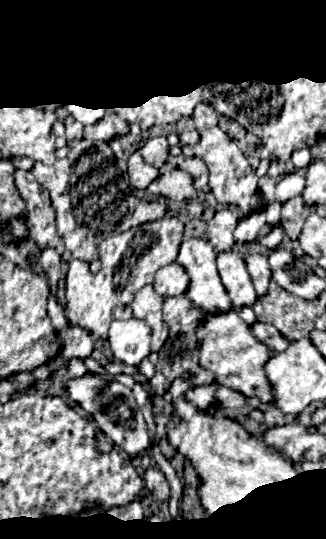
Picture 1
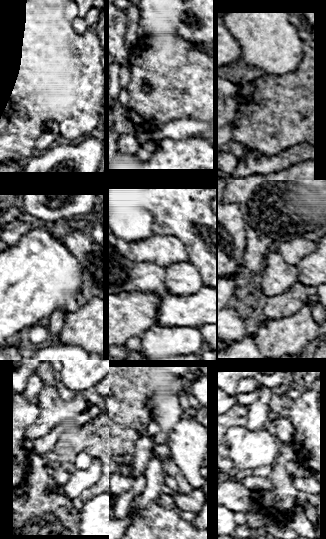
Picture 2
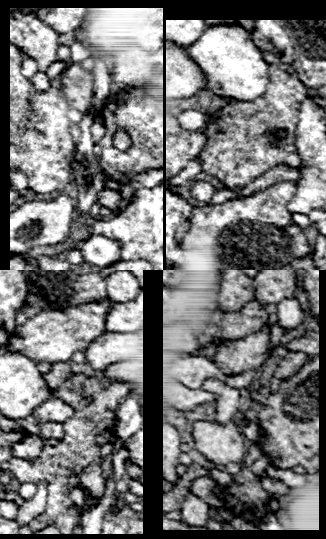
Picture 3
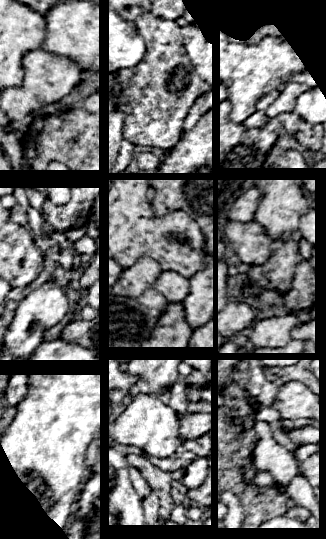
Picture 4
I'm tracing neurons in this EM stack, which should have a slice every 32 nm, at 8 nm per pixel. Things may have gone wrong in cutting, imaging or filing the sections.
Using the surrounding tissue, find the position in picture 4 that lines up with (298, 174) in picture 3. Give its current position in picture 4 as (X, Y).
(225, 89)

